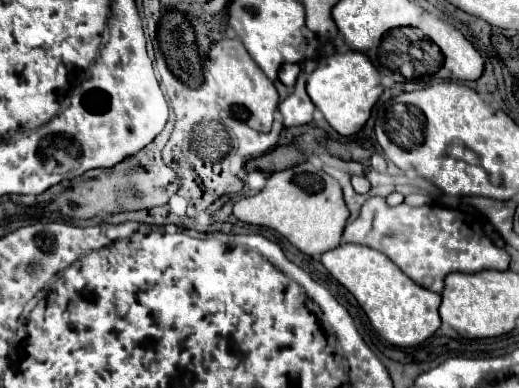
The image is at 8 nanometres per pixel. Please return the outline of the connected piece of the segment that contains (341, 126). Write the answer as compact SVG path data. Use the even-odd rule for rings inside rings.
M345 52L345 54L331 54L325 56L319 66L311 72L307 80L307 94L313 100L313 104L323 112L325 120L341 134L341 136L351 136L357 134L367 118L371 116L371 108L383 94L383 86L379 70L369 62L369 58L361 52Z

